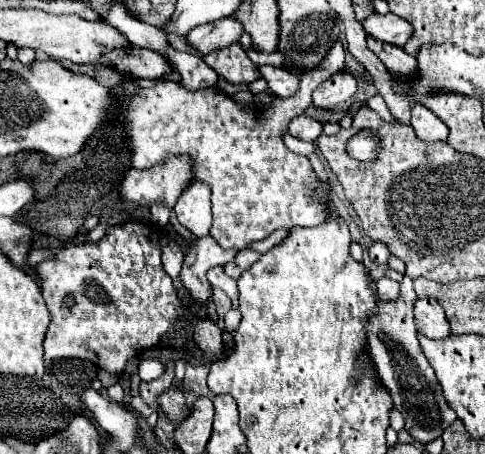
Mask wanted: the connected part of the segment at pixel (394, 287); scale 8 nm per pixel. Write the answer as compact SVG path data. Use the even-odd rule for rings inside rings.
M382 277L380 281L376 281L376 287L378 287L378 293L380 293L382 301L394 301L394 299L398 299L398 281Z

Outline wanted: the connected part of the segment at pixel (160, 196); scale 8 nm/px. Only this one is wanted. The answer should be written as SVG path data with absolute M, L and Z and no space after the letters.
M188 155L166 157L164 163L152 169L130 169L120 187L120 195L136 203L164 201L174 207L174 201L184 193L194 177L194 163Z

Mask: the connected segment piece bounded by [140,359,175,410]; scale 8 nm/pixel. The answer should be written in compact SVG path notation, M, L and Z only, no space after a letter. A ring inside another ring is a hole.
M171 359L166 366L167 371L162 377L151 382L141 382L140 384L141 398L155 410L158 409L157 397L172 384L174 378L175 361Z

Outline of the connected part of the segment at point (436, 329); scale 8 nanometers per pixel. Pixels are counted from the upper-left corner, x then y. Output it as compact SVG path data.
M434 297L417 298L414 302L414 319L417 332L430 339L446 339L452 335L450 321Z

